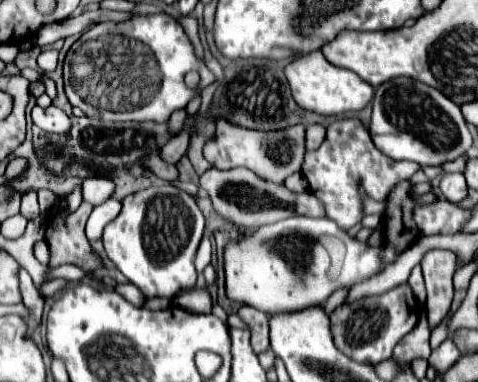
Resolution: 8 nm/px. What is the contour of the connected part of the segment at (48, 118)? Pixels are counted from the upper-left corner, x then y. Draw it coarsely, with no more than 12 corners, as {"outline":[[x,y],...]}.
{"outline":[[55,105],[31,111],[33,123],[48,132],[68,132],[71,119]]}

